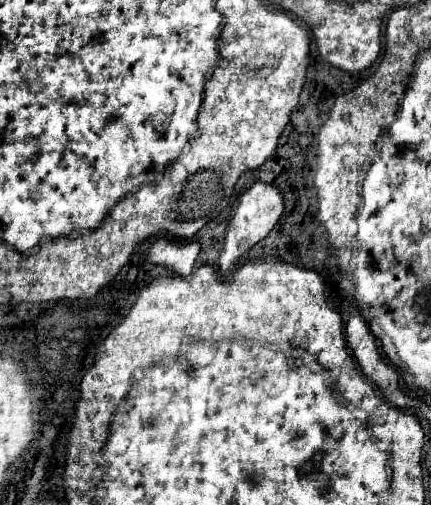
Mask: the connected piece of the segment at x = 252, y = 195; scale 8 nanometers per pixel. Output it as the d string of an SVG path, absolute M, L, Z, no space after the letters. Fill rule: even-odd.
M254 182L242 196L240 196L240 204L238 210L234 214L234 218L230 220L228 228L226 228L226 240L224 240L224 248L220 252L220 270L222 274L230 274L230 270L234 268L234 264L254 246L258 244L262 238L266 238L270 234L270 230L274 228L274 224L280 220L284 212L284 196L282 192L268 182Z

